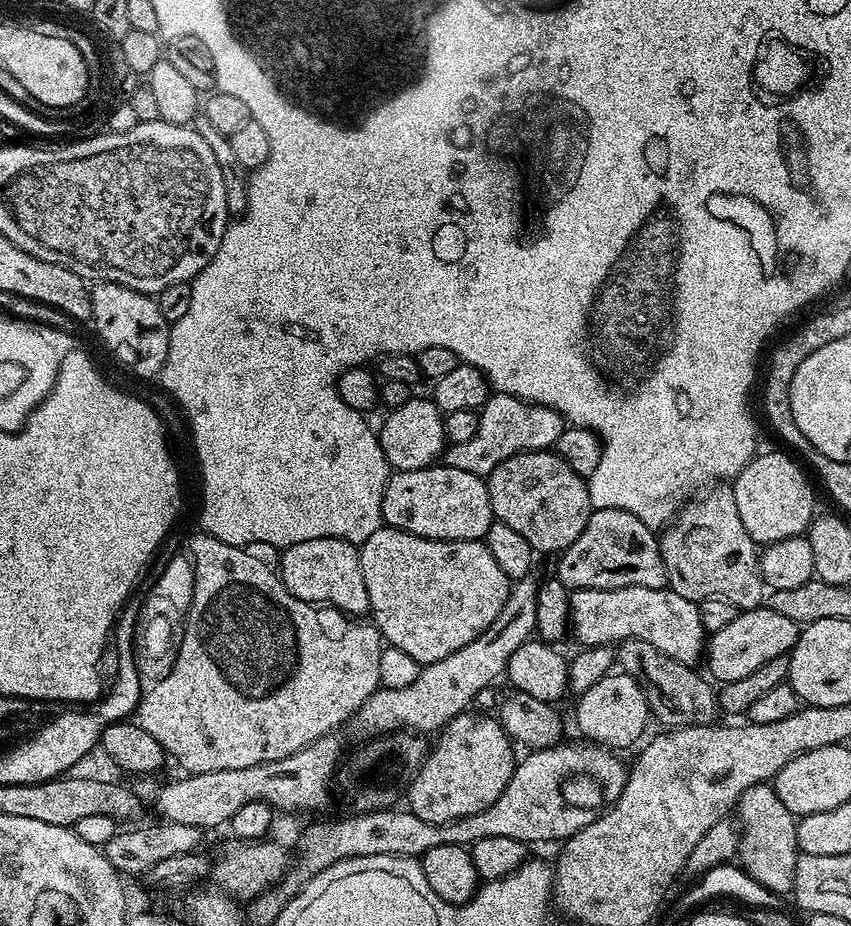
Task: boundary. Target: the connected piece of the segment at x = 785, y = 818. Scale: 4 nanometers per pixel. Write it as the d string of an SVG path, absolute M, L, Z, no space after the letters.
M768 782L750 786L736 801L734 816L740 827L738 860L744 871L770 892L791 893L798 855L797 817L793 816L790 810L786 810L782 798L778 798L775 787Z

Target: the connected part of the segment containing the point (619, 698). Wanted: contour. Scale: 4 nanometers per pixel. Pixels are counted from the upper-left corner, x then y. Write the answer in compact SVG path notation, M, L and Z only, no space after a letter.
M616 670L603 676L590 690L579 693L576 704L576 728L585 741L598 744L602 748L621 750L631 744L639 745L645 739L650 713L646 694L634 676Z

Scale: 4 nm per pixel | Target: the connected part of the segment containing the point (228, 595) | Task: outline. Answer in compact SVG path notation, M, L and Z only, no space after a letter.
M199 534L192 541L187 541L193 568L193 600L189 606L187 620L184 624L184 636L170 674L158 682L156 692L141 695L138 709L138 723L158 746L162 746L169 757L172 756L184 767L185 773L213 772L214 770L246 770L246 766L258 766L265 762L274 762L302 750L318 738L335 733L339 724L353 719L356 711L364 705L380 687L378 678L378 658L382 647L382 637L375 624L367 619L349 618L337 608L317 606L294 598L290 590L281 582L277 569L255 556L255 551L247 547L236 548L233 544L222 542L207 534Z

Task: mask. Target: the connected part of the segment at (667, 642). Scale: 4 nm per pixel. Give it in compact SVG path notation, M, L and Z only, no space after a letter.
M628 584L625 588L578 588L571 593L570 632L584 648L616 646L629 638L650 642L654 650L662 650L670 658L683 664L695 665L696 659L706 652L704 620L700 617L701 605L671 588L647 588Z

